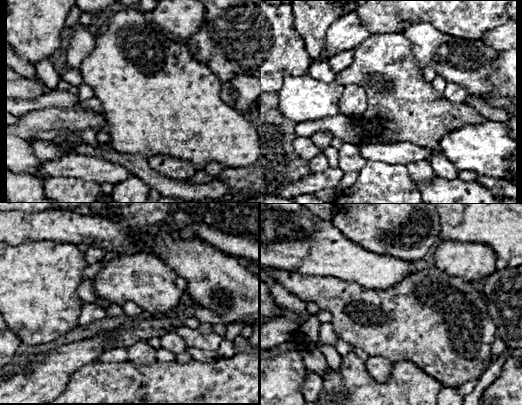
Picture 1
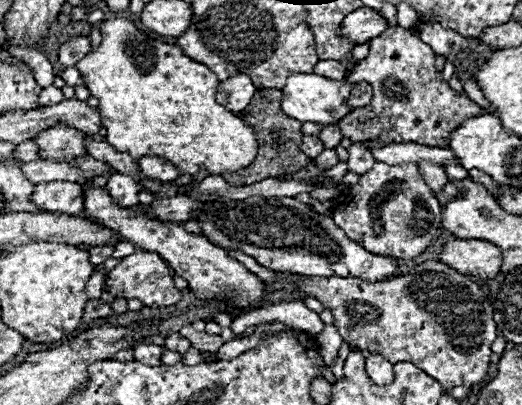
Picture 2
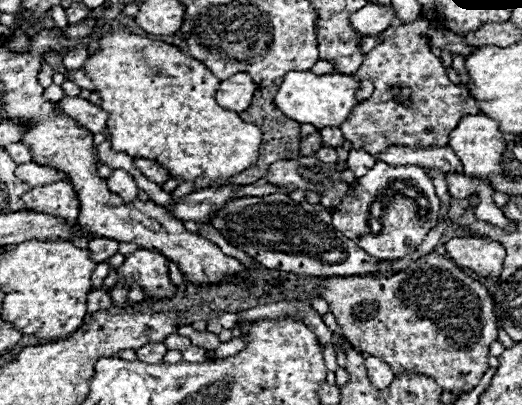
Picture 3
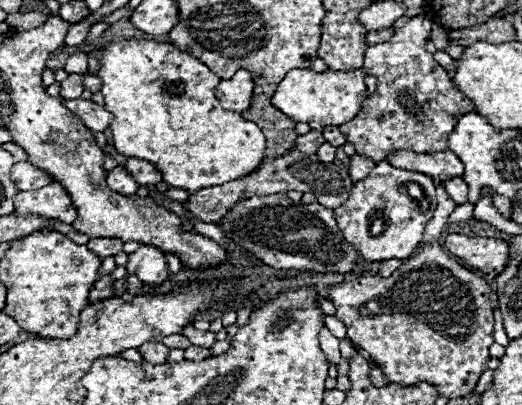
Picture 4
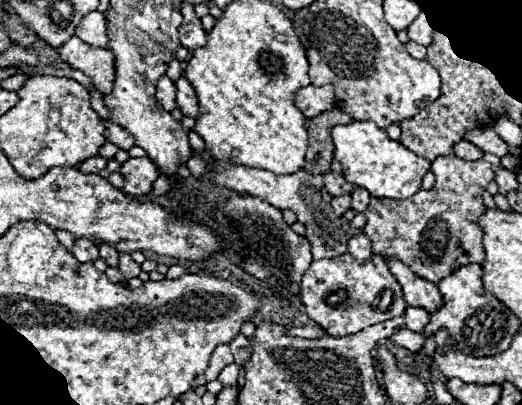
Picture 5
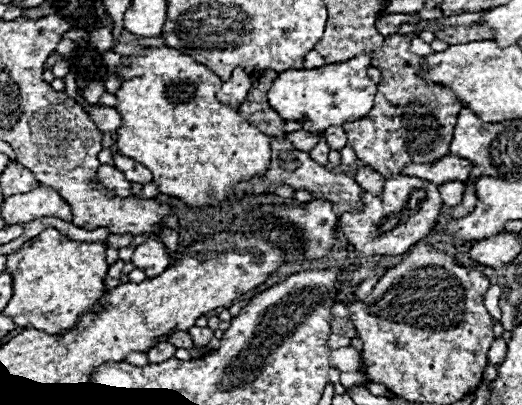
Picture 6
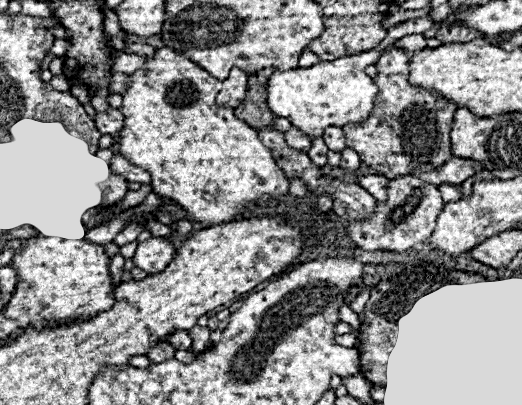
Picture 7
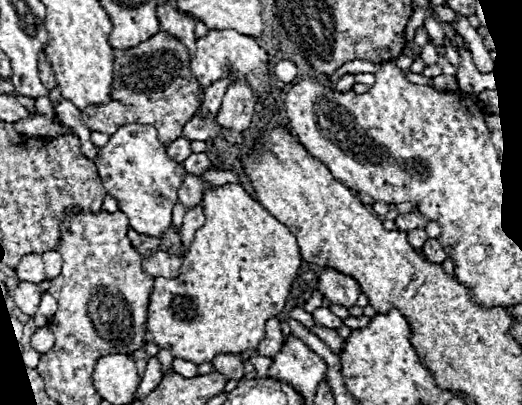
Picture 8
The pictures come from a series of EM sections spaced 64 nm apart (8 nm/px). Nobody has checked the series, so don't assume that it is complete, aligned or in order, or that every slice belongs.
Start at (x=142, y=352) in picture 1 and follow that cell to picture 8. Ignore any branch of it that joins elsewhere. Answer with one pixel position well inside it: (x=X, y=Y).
(x=433, y=249)

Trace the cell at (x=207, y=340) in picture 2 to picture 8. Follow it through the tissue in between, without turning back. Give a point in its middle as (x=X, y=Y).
(x=404, y=223)

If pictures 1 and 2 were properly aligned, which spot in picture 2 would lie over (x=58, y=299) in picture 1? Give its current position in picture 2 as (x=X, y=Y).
(x=62, y=301)

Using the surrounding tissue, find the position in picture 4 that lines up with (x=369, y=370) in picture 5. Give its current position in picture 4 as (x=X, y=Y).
(x=452, y=261)

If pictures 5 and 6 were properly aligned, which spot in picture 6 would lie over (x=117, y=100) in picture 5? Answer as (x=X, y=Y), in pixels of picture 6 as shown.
(x=85, y=217)

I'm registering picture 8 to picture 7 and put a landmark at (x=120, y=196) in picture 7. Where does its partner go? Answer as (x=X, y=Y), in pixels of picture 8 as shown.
(x=296, y=339)

